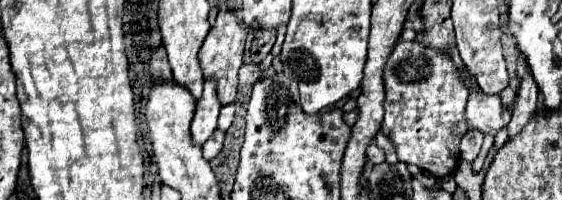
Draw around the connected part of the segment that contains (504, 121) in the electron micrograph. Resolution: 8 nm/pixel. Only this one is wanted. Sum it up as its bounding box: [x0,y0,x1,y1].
[465,88,511,136]

